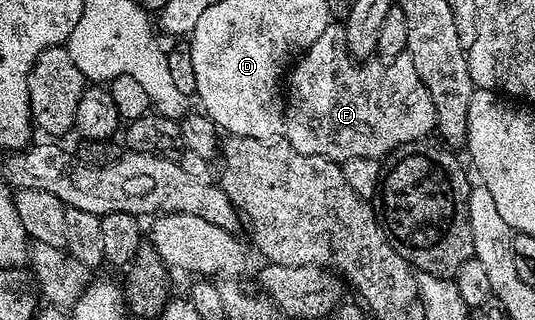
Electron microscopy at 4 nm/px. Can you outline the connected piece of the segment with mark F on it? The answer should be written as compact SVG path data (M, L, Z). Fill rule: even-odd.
M332 22L312 42L312 46L297 57L298 64L289 69L288 87L284 92L286 127L284 139L300 154L323 156L335 162L350 159L385 158L402 144L413 140L425 140L435 131L438 119L436 106L412 66L408 55L395 56L389 62L382 58L370 58L363 68L357 68L346 48L346 30L341 23Z

